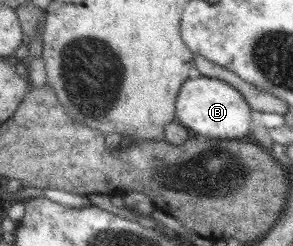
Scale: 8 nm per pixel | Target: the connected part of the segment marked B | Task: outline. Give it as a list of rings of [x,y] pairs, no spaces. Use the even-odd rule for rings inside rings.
[[[200,76],[187,79],[176,93],[175,121],[186,127],[192,135],[219,139],[250,138],[251,108],[243,96],[228,83]]]

